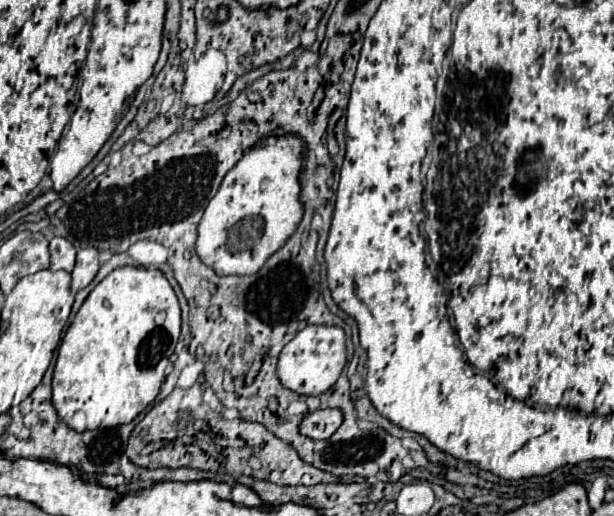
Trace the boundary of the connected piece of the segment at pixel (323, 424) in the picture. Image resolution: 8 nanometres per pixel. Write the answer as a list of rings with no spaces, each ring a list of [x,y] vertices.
[[[317,409],[303,417],[299,433],[309,439],[329,439],[343,423],[343,413],[339,409]]]

